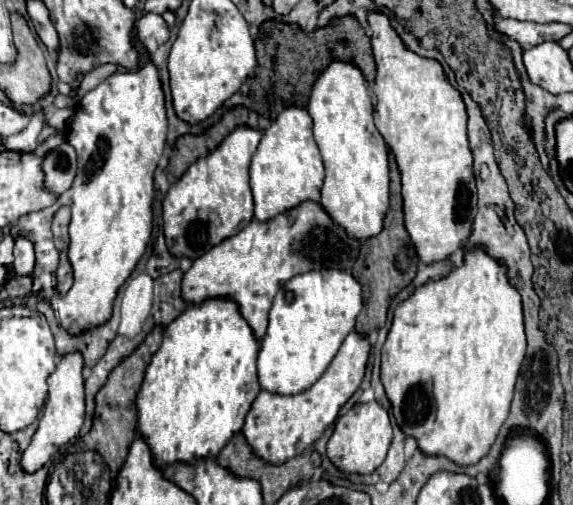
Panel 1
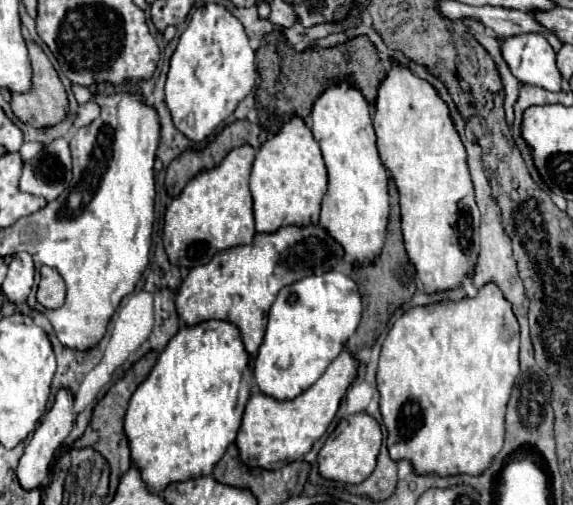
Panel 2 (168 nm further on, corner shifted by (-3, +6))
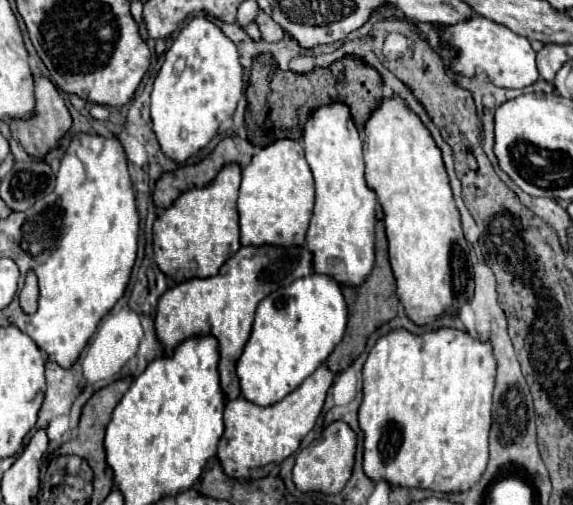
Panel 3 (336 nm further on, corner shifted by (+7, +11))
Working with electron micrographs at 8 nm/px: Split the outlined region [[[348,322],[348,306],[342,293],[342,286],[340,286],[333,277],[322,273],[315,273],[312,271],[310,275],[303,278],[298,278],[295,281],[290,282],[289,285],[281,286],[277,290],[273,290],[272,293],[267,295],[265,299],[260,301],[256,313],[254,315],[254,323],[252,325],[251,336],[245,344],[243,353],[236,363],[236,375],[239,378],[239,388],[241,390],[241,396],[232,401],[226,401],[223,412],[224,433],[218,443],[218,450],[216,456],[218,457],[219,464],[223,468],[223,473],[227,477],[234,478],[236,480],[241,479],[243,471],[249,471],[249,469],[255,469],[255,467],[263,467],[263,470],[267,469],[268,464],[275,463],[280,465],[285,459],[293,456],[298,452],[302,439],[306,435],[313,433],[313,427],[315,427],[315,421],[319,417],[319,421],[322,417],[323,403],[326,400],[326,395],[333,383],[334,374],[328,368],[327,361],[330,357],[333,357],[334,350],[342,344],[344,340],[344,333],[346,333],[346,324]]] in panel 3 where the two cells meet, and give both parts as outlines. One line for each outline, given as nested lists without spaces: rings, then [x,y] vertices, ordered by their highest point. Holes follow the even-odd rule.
[[[312,271],[306,277],[273,290],[260,301],[254,315],[251,336],[236,363],[241,396],[260,407],[279,403],[286,395],[295,391],[319,366],[326,364],[330,357],[333,357],[334,350],[344,340],[347,322],[348,306],[342,293],[342,286],[329,275]]]
[[[323,364],[307,377],[295,391],[286,395],[283,400],[268,407],[260,407],[240,396],[226,401],[223,412],[224,433],[218,443],[216,456],[227,477],[241,479],[243,471],[263,467],[268,464],[280,465],[285,459],[298,452],[302,439],[313,433],[315,421],[322,417],[323,403],[333,383],[334,374]]]

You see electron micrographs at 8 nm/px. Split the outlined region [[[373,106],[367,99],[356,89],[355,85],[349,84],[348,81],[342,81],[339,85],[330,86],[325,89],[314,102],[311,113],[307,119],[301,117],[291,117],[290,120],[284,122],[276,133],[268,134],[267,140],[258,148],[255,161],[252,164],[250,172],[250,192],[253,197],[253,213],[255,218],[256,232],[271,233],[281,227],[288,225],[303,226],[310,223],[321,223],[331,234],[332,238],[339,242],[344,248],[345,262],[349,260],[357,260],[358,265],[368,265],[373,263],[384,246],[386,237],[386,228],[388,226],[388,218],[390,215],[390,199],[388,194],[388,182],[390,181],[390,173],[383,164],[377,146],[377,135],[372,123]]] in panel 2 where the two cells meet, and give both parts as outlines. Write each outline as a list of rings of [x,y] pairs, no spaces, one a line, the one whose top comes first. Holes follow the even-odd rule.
[[[348,81],[325,89],[314,102],[311,113],[307,117],[313,137],[321,147],[325,167],[328,173],[328,188],[321,203],[320,223],[331,234],[332,238],[344,248],[345,262],[357,260],[358,265],[373,263],[384,246],[386,228],[390,215],[390,199],[388,182],[390,173],[383,164],[377,146],[377,135],[372,123],[373,106]]]
[[[291,117],[278,132],[268,134],[266,139],[256,152],[250,172],[256,232],[271,233],[288,225],[319,223],[328,173],[321,147],[313,137],[307,119]]]

